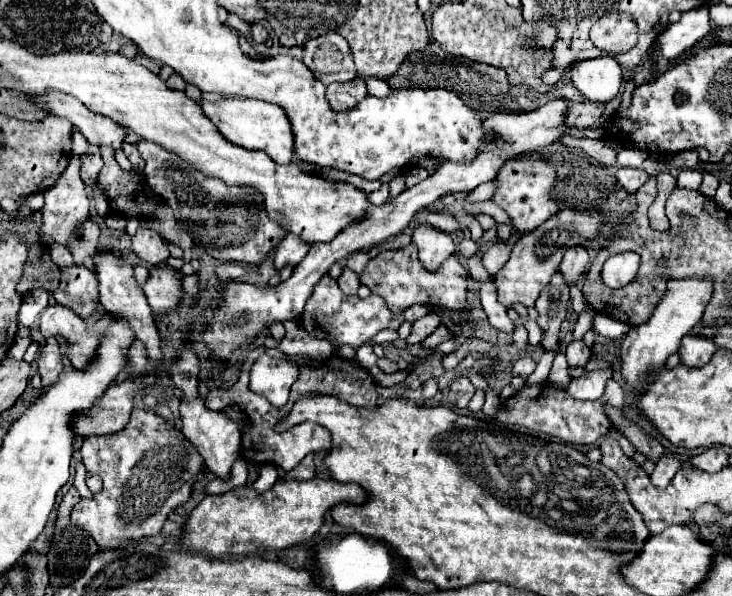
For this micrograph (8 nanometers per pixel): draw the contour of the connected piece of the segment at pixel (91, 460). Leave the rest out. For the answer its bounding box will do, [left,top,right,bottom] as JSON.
[71,409,207,549]

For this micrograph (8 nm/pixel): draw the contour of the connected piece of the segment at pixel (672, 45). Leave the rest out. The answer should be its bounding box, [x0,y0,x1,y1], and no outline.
[659,7,707,59]

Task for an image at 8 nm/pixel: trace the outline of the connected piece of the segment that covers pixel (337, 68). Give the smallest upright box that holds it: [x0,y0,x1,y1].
[301,33,359,85]

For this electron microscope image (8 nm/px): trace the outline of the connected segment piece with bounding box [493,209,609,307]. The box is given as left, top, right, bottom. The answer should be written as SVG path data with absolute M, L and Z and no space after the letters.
M563 209L551 219L547 219L543 225L539 225L533 233L521 235L519 241L513 245L511 259L493 279L499 293L499 303L503 303L505 307L513 303L523 303L525 307L533 307L541 289L551 281L553 273L559 269L565 249L587 247L587 243L601 233L599 229L605 221L609 221L607 213L601 215L601 213L589 213L577 209Z

